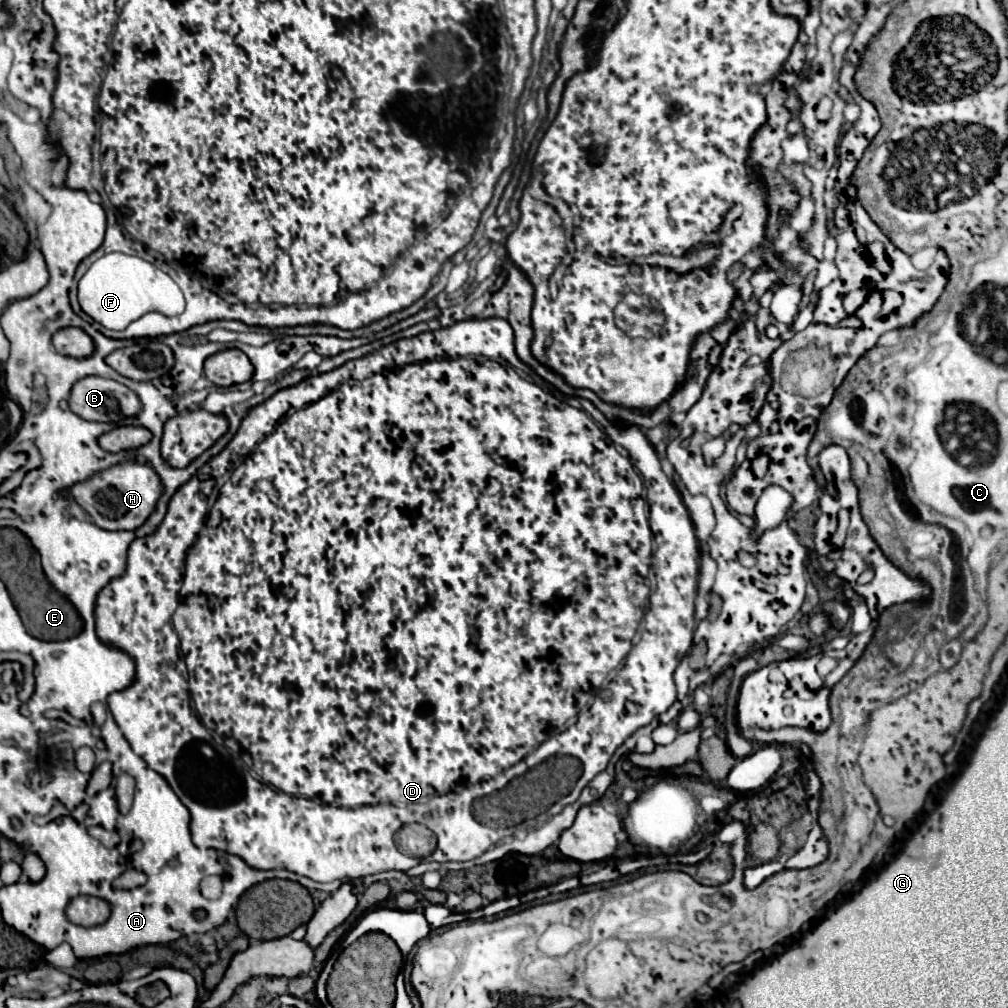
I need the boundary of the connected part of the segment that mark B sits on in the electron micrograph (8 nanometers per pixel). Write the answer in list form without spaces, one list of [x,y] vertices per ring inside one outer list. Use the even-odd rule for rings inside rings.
[[[85,376],[73,384],[69,408],[83,420],[119,424],[121,420],[139,414],[141,402],[133,390],[115,380]]]

